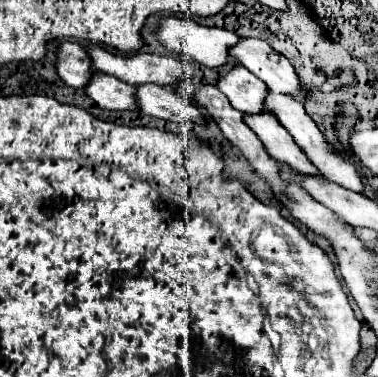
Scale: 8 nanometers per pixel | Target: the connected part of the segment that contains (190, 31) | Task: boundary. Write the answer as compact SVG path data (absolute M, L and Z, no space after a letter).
M167 17L161 21L157 39L175 53L191 55L197 63L217 69L229 61L229 49L239 43L239 37L227 29L205 27L191 19Z

